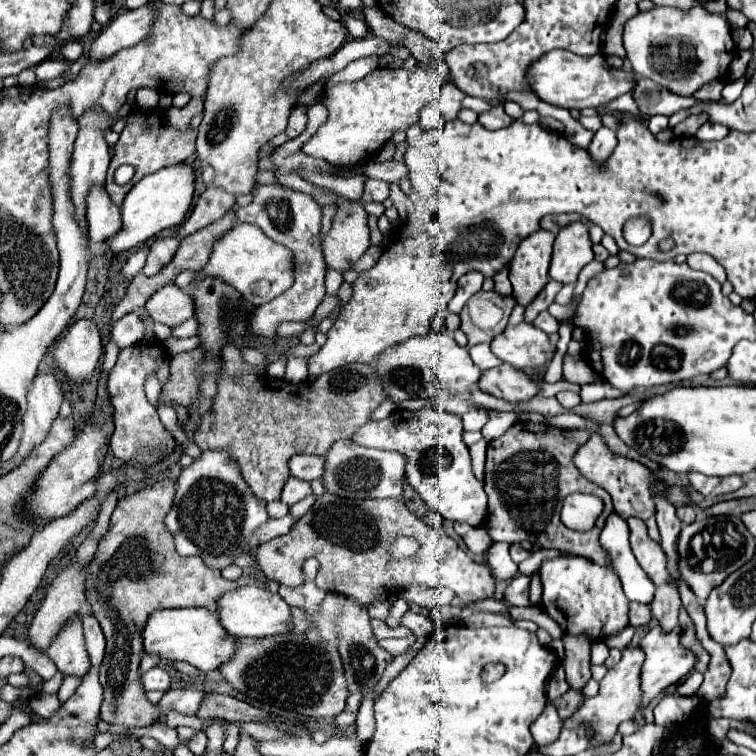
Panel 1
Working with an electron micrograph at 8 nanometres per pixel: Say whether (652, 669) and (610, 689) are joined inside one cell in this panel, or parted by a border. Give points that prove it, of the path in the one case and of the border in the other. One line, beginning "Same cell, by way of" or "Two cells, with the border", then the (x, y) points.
Two cells, with the border (632, 720), (638, 710), (638, 705), (641, 703), (640, 673), (645, 661), (645, 655), (642, 653), (641, 647), (636, 643)

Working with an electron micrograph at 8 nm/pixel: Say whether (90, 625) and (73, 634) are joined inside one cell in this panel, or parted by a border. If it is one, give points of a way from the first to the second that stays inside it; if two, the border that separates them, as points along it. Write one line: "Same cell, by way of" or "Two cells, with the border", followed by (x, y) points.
Two cells, with the border (81, 617), (86, 642), (86, 649), (89, 655), (89, 660), (91, 661), (91, 666)

